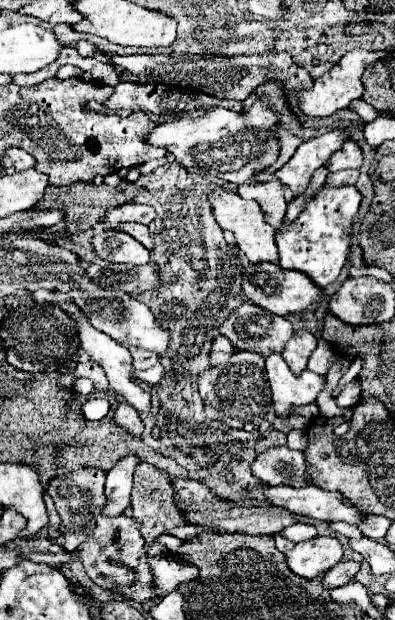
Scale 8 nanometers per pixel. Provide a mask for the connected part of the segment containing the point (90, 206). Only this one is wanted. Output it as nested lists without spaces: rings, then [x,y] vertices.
[[[123,180],[117,188],[111,188],[107,184],[95,186],[95,184],[85,184],[85,182],[77,182],[73,186],[47,186],[43,192],[43,200],[35,206],[35,210],[53,210],[53,208],[61,210],[65,214],[65,232],[77,234],[77,232],[85,232],[93,224],[97,224],[109,208],[117,208],[117,206],[131,202],[139,192],[141,190],[127,180]]]

